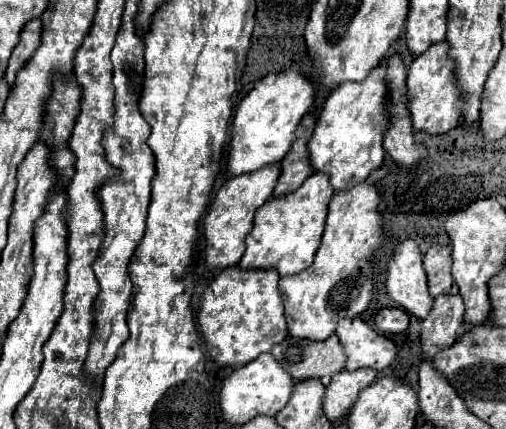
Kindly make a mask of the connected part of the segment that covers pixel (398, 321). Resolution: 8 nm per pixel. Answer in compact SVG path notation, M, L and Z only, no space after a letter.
M387 307L375 315L375 327L381 333L403 333L409 327L409 315L403 309Z

